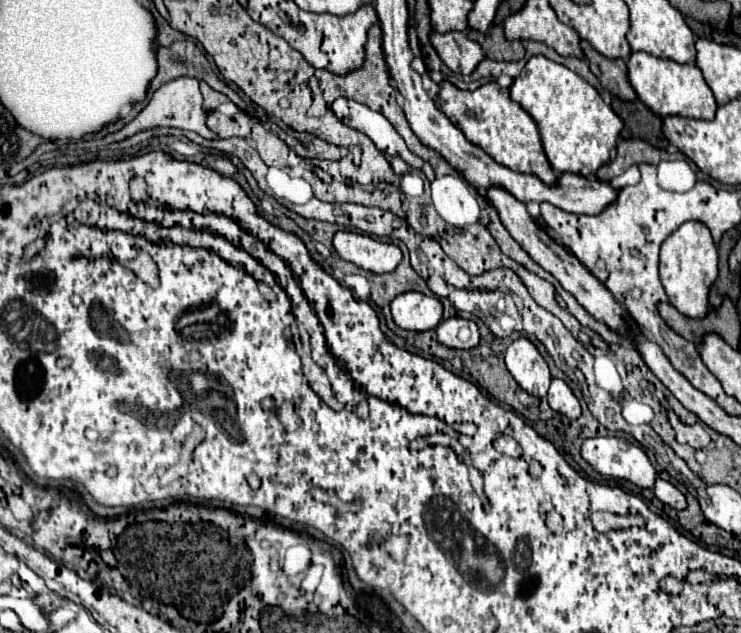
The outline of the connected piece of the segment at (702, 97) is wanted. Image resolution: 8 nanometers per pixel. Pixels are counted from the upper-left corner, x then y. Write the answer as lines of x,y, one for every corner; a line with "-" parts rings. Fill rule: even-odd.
637,51
627,61
627,69
629,69
629,81
631,81
633,89
637,91
639,99
661,119
679,115
679,117
711,121
715,117
715,111
717,111
715,97
713,97
709,85
705,83
701,69
697,65
693,65
693,63
681,65
671,59
659,59
649,53

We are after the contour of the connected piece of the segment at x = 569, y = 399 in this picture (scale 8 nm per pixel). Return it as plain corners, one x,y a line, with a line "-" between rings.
561,379
551,381
547,401
549,401
553,411
565,415
567,419
579,419
581,417
581,405
579,405
577,397
569,389
569,385
565,381
561,381

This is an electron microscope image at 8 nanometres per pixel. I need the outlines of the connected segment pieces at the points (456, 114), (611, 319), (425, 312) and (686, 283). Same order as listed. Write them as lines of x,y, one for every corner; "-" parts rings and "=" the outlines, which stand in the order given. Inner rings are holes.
443,81
439,91
439,109
465,133
471,143
479,145
497,163
519,173
537,175
545,185
557,185
557,175
545,157
537,125
533,117
509,97
509,89
491,81
475,91
461,91
453,83
=
493,187
487,189
487,199
493,203
493,207
497,209
501,223
507,227
507,231
511,233
511,237
523,247
523,251
537,263
541,265
545,271
549,271
561,285
565,291
569,291
571,295
575,295
575,299
599,321
603,321
605,325
609,325
613,331
623,329
625,333
625,319
621,315
627,315
625,307
611,295
611,291
597,279
593,277
593,273
589,273
589,269
575,257
571,255
565,247
561,247
555,239
549,239
549,235
535,223
535,219
527,213
525,203
517,201
509,191
501,189
501,187
=
401,293
391,301
391,315
397,327
407,331
435,329
443,317
443,307
435,297
423,293
=
689,221
673,231
661,245
659,263
661,283
669,297
669,303
685,317
701,319
709,309
709,289
717,279
717,247
709,229
701,223

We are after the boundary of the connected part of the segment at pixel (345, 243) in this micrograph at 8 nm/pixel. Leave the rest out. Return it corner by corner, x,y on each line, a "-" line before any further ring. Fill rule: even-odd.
353,231
335,233
333,247
341,259
371,273
389,273
401,263
403,257
397,245

